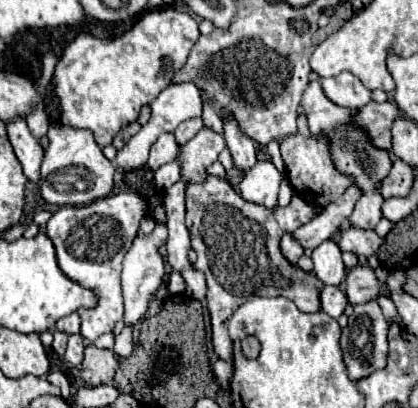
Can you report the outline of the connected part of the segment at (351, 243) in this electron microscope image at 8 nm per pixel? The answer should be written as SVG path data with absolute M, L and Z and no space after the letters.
M349 226L347 230L341 230L339 248L355 252L357 256L367 256L373 268L379 266L377 252L383 248L383 244L385 244L385 238L375 234L375 230L359 230L353 226Z

